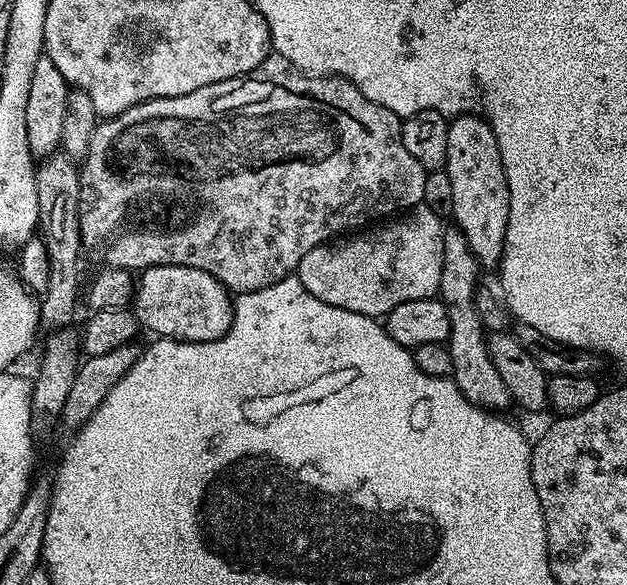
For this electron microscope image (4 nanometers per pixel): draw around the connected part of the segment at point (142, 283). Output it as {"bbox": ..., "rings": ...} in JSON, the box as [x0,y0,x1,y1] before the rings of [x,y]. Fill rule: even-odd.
{"bbox":[130,266,233,342],"rings":[[[154,266],[143,269],[134,284],[130,301],[131,311],[136,313],[136,323],[141,329],[149,328],[157,337],[186,342],[214,342],[222,338],[232,325],[233,293],[218,278],[206,274],[206,270],[194,270],[190,266]]]}

